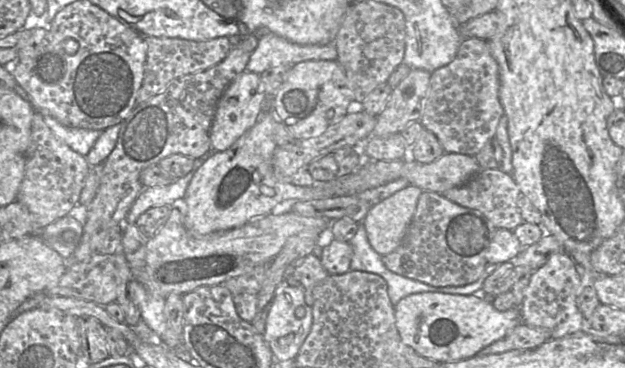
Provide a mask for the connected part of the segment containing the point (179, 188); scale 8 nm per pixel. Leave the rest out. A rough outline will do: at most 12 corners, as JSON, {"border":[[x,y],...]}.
{"border":[[212,155],[194,159],[192,170],[166,186],[144,188],[126,219],[137,218],[153,207],[174,206],[183,200],[198,168]]}

